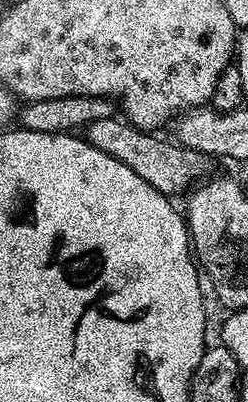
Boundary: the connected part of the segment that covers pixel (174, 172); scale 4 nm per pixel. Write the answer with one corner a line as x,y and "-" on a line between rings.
104,117
104,121
92,121
88,128
88,141
93,147
100,149
100,153
108,153
108,157
124,161
124,165
128,165
132,173
137,173
144,181
148,181
148,185
152,185
152,189
156,189
161,195
185,196
199,180
211,174
211,156
196,149
182,147
169,138
161,139
160,136
158,133
141,131
122,117

